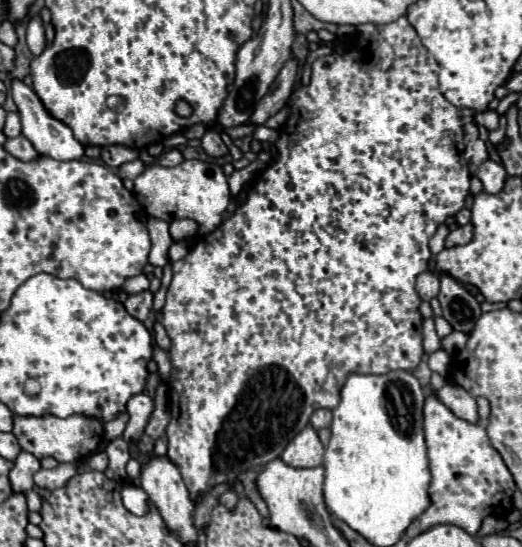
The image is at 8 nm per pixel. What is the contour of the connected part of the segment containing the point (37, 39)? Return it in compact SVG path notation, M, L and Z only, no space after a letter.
M32 17L30 23L28 23L28 31L26 31L26 41L28 41L28 47L32 51L34 57L38 57L44 47L46 47L46 39L44 39L44 25L38 17Z

